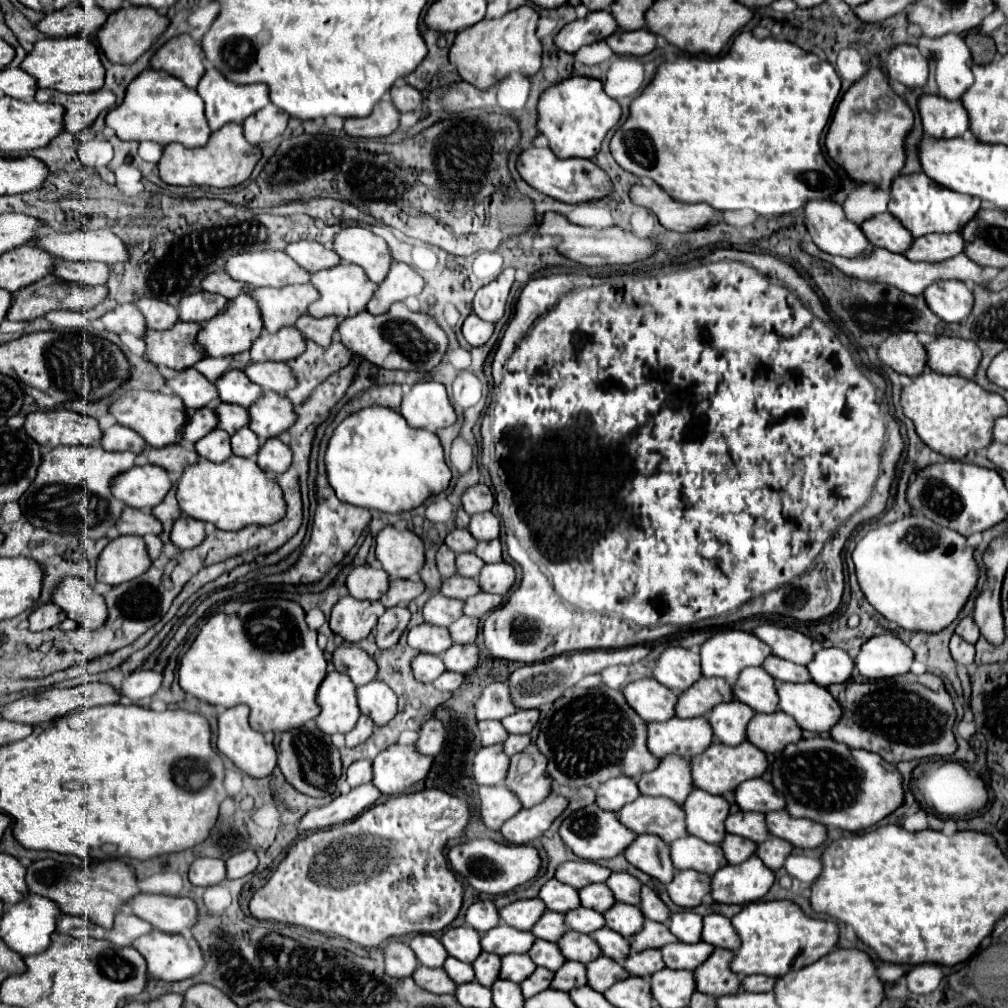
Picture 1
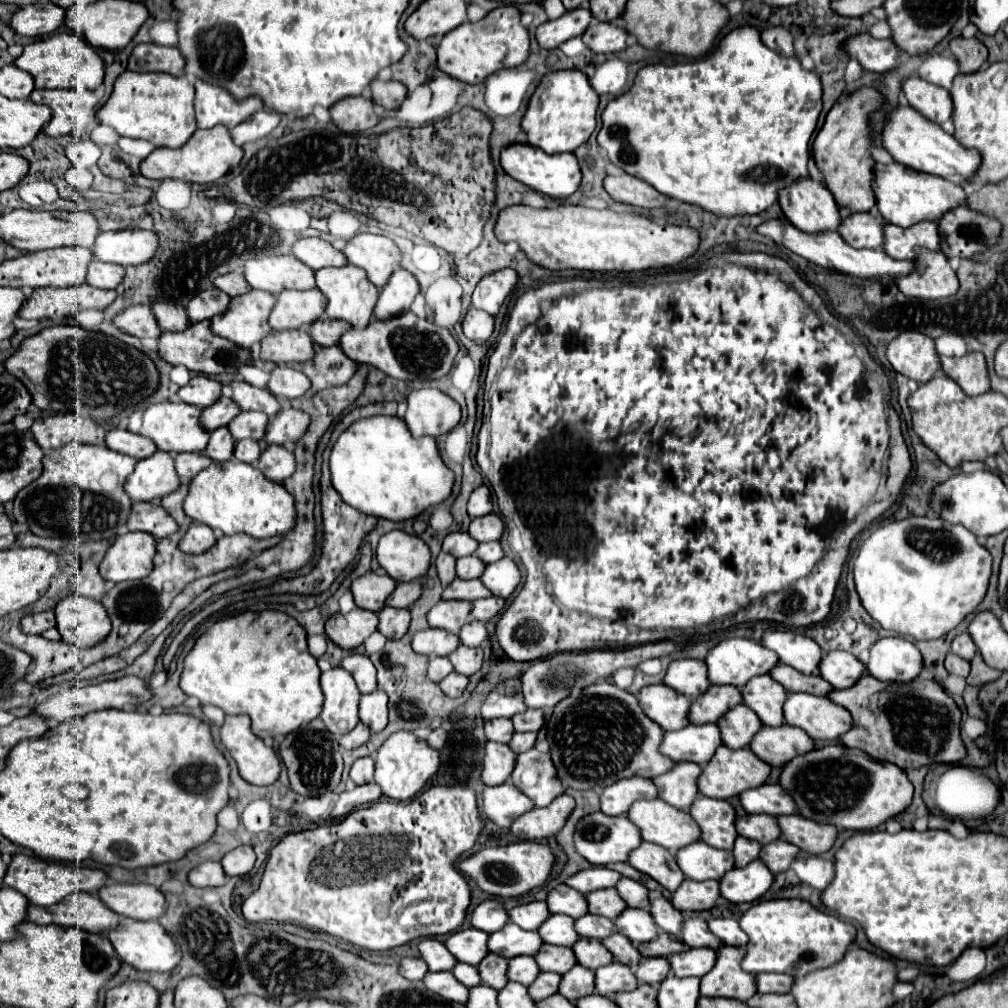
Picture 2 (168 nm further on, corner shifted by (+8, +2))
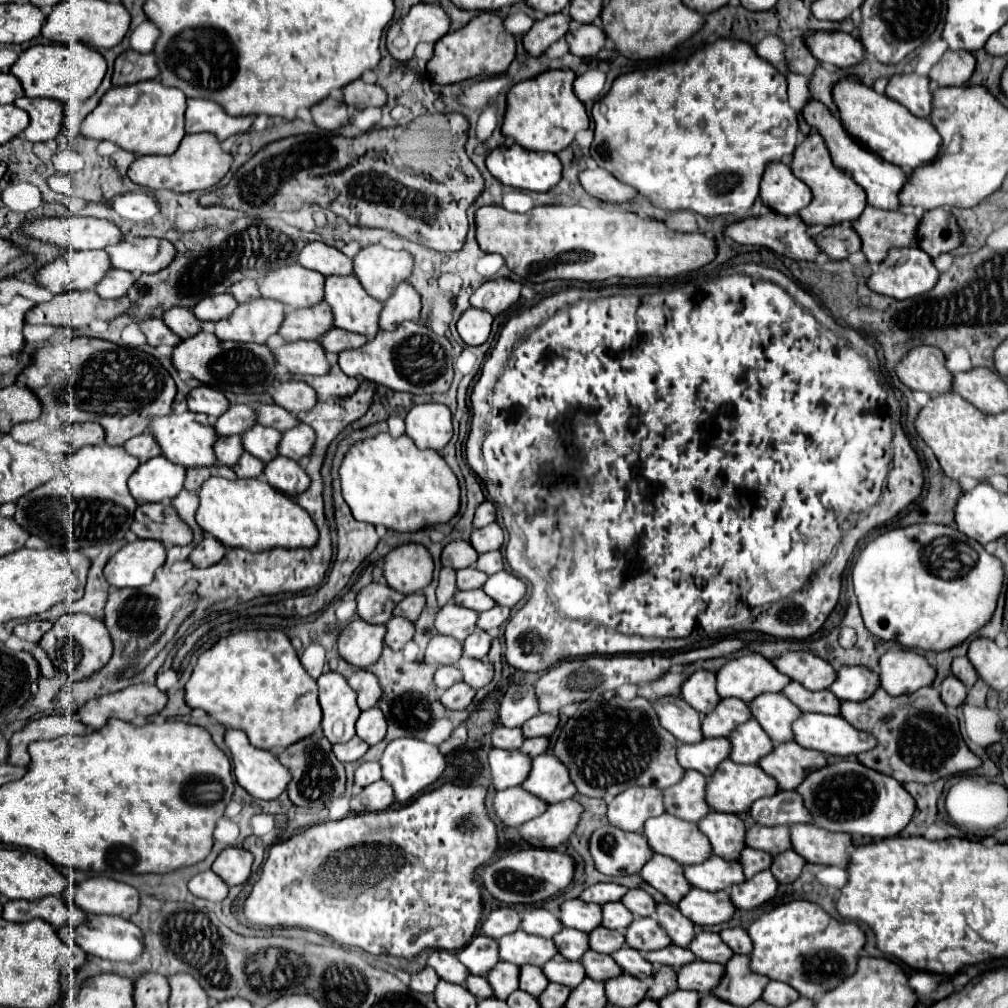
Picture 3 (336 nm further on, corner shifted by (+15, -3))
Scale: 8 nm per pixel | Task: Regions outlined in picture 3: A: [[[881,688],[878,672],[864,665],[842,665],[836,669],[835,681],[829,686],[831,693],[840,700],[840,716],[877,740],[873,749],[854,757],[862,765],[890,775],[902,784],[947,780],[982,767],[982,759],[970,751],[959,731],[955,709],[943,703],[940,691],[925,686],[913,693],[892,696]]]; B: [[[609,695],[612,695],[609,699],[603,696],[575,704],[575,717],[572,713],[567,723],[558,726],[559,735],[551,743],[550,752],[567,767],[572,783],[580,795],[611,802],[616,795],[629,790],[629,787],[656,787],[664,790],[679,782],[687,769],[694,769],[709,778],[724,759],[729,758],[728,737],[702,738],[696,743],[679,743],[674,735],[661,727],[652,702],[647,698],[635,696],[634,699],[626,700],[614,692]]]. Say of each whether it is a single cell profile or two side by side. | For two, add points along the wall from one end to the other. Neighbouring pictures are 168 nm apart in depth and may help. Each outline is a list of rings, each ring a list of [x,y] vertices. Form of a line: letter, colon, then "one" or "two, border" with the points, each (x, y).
A: two, border (879, 687), (862, 701), (840, 700)
B: two, border (679, 743), (675, 749), (676, 760), (686, 769)

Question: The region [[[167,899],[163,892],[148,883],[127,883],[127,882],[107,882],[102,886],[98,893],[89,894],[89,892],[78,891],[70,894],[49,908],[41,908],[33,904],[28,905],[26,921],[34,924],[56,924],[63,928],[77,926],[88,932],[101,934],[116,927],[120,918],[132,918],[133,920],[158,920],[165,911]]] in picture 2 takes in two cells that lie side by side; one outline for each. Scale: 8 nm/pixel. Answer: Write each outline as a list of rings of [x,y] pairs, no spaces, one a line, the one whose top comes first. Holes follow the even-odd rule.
[[[107,882],[97,893],[107,908],[133,920],[158,920],[165,911],[163,892],[148,883]]]
[[[78,891],[49,908],[28,905],[26,921],[34,924],[56,924],[63,928],[77,926],[88,932],[101,934],[116,927],[121,916],[112,912],[98,898],[97,893]]]

